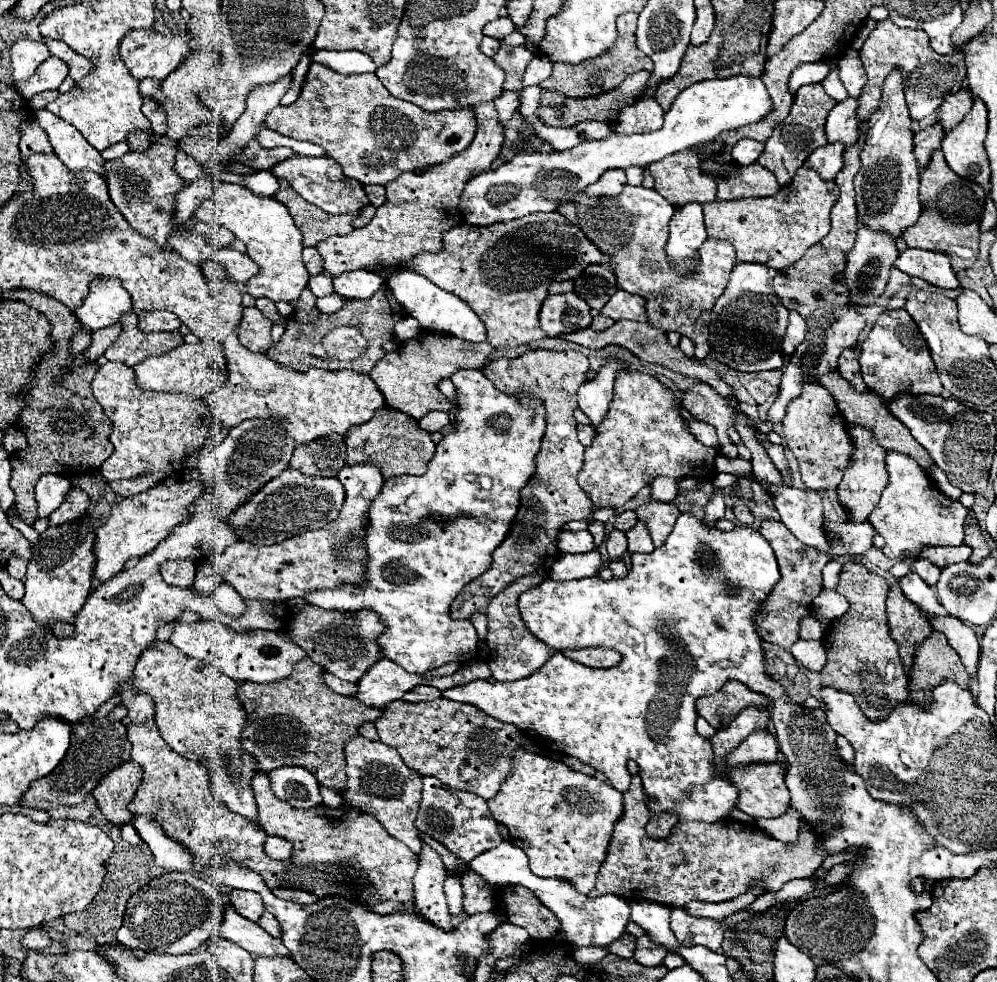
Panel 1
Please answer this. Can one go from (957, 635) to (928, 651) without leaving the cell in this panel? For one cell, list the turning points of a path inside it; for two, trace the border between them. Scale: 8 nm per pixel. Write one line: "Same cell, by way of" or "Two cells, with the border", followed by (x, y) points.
Two cells, with the border (934, 629), (943, 632), (953, 650), (962, 657), (962, 663), (965, 670), (969, 673), (970, 682)

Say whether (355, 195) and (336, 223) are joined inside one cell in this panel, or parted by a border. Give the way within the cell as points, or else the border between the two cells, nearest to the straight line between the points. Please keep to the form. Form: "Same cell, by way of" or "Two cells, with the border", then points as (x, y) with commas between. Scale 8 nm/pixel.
Two cells, with the border (278, 179), (288, 180), (288, 183), (299, 196), (302, 196), (307, 202), (318, 206), (329, 214), (358, 213)

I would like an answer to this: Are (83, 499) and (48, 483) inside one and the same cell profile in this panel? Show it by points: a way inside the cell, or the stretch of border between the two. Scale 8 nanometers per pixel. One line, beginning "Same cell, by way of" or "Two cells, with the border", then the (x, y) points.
Two cells, with the border (49, 517), (61, 505), (61, 502), (63, 502), (63, 500), (65, 499), (65, 494), (67, 494), (67, 492), (69, 492), (69, 490), (72, 487)

